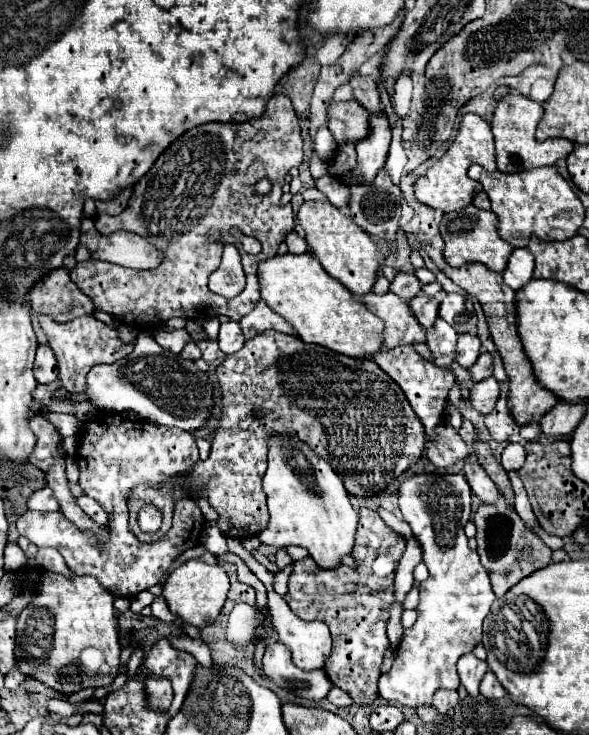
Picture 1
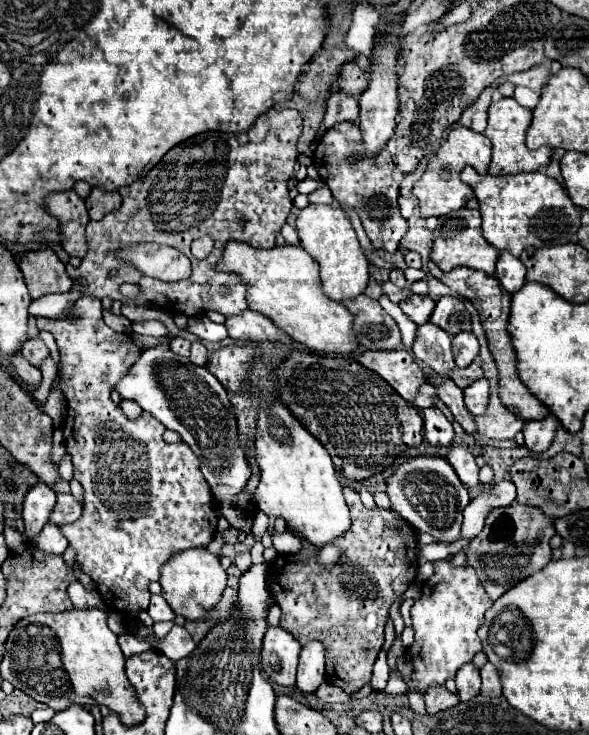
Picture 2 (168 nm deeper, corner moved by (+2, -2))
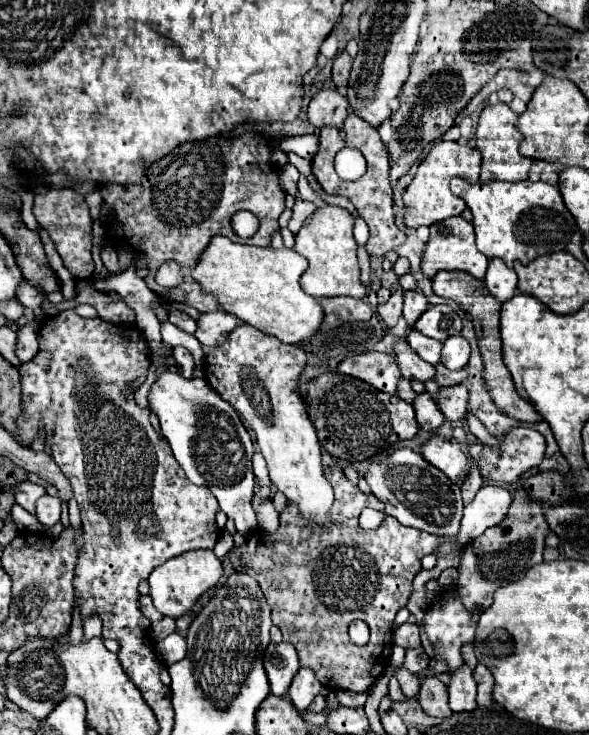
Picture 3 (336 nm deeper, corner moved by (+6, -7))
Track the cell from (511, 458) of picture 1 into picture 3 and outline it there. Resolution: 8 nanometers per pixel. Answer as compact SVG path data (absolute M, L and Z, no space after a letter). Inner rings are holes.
M492 484L482 486L480 492L474 496L474 500L464 506L464 516L462 516L456 538L440 536L438 548L434 550L436 560L440 556L456 554L466 544L470 544L474 538L484 534L486 528L496 526L496 522L500 522L504 514L508 512L510 502L512 502L512 494L506 488L492 486Z

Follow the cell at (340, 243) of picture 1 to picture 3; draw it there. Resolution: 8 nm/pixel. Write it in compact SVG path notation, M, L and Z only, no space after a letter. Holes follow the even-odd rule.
M338 206L318 208L312 216L306 218L300 232L296 234L294 250L308 258L308 270L302 274L302 290L314 298L332 298L332 296L352 296L364 298L366 288L360 282L360 266L356 258L356 242L352 236L354 218Z

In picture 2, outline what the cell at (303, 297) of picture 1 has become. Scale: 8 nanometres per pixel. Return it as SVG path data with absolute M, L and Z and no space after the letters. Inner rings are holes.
M228 241L216 269L238 275L248 285L248 309L266 315L294 341L326 355L348 355L358 347L352 331L352 313L348 313L342 303L332 301L322 293L318 265L302 247L276 245L272 249L256 249L240 241Z

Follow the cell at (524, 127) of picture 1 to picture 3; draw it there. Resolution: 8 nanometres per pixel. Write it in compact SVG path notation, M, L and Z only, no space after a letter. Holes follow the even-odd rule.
M494 104L494 106L486 106L480 114L480 122L476 128L476 138L478 144L476 148L482 152L484 162L482 162L482 172L480 172L480 182L492 182L492 180L508 180L508 182L516 182L516 180L526 180L528 172L534 164L532 158L520 156L518 146L522 142L522 134L516 126L518 122L518 114L510 110L508 104Z

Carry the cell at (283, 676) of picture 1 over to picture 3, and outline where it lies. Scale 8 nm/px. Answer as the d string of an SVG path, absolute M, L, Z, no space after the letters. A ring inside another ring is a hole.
M270 642L264 652L264 670L270 680L270 690L276 696L284 696L292 684L292 678L296 676L300 664L298 654L292 644Z

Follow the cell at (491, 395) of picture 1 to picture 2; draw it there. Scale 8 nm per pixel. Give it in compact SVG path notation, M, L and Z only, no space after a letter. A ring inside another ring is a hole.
M478 379L464 389L464 405L476 417L482 415L490 397L490 385L486 379Z

